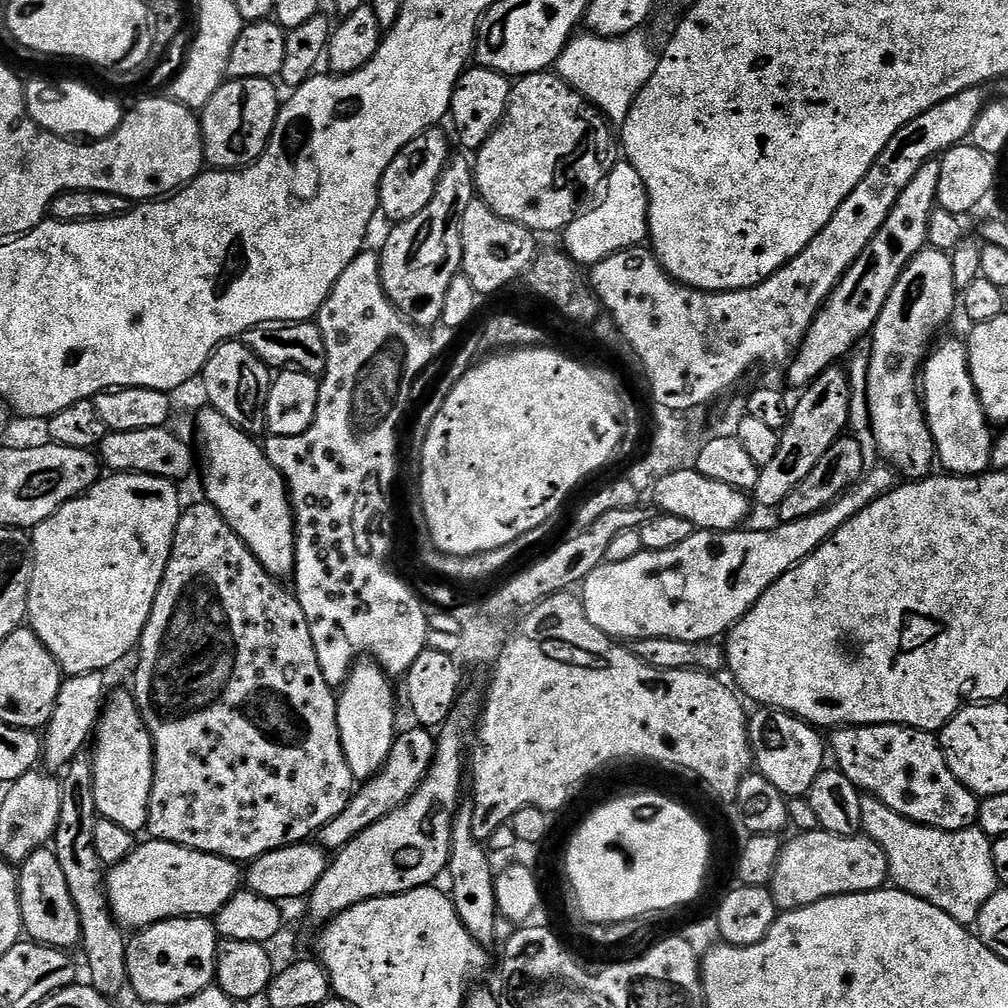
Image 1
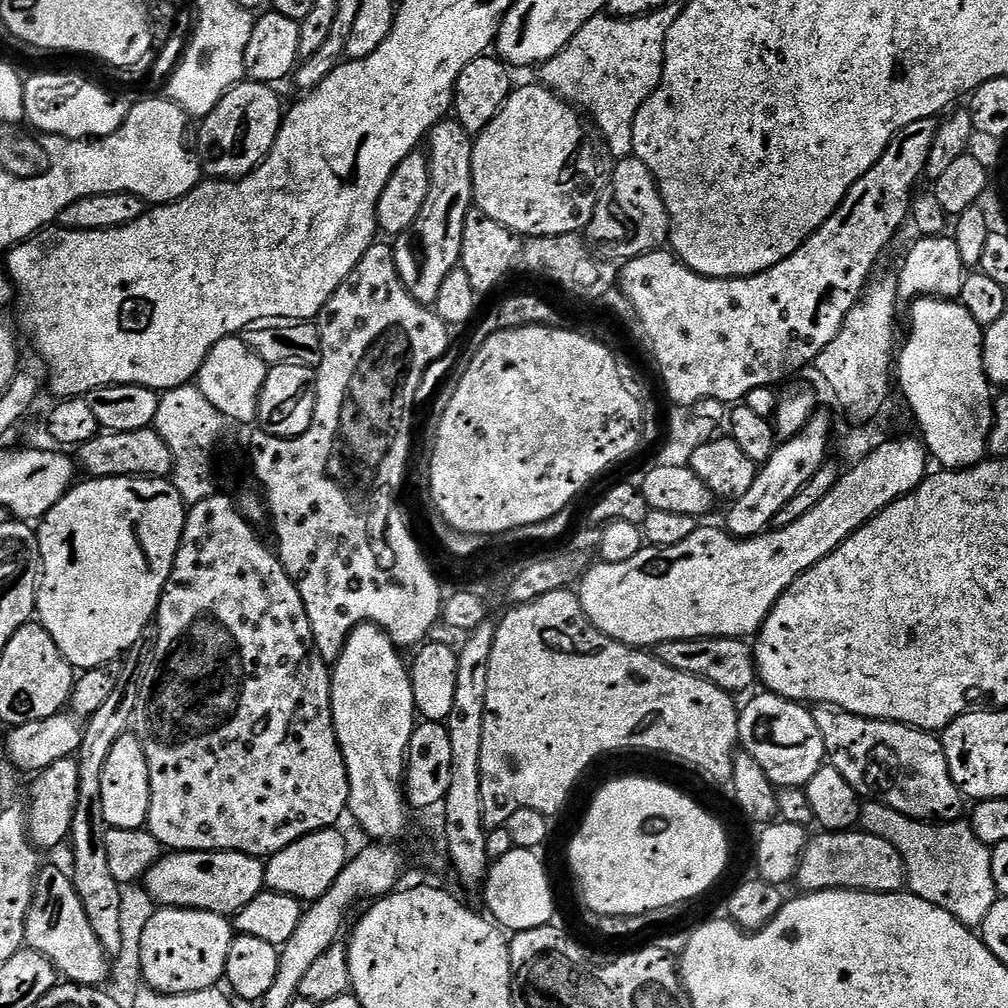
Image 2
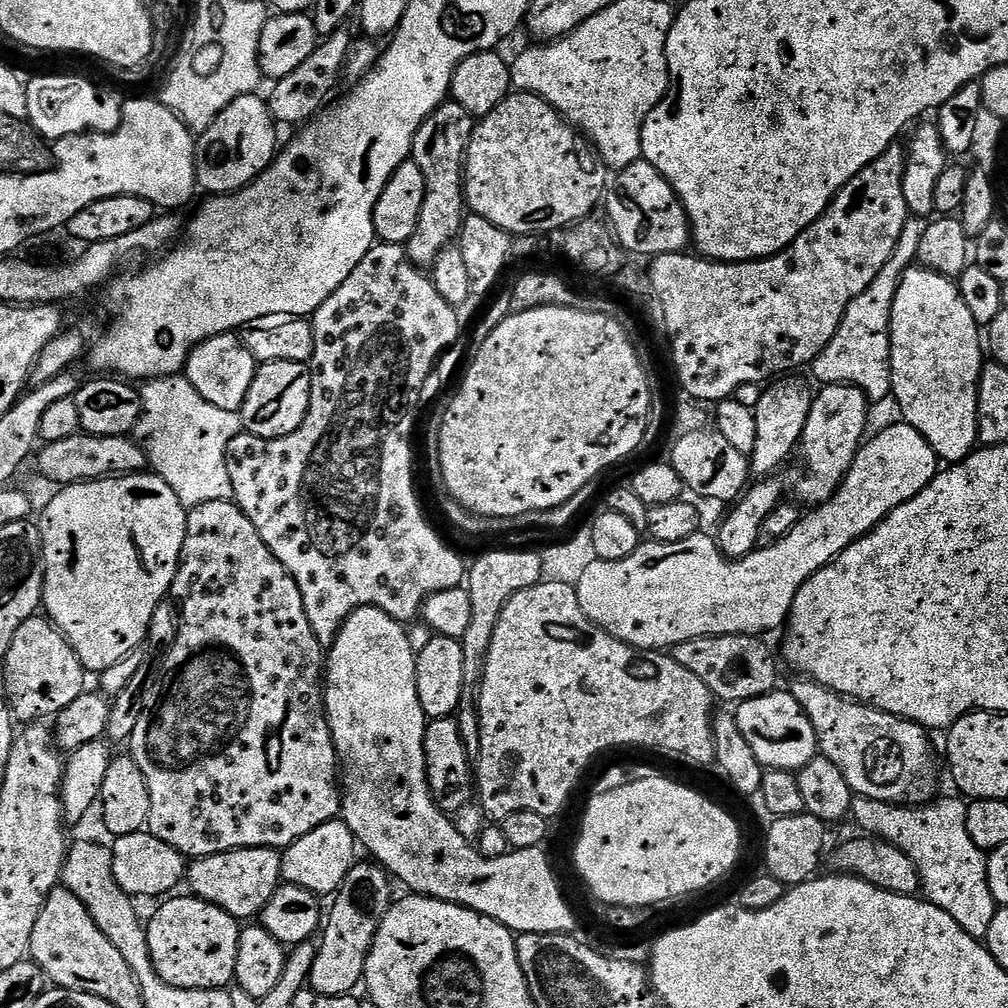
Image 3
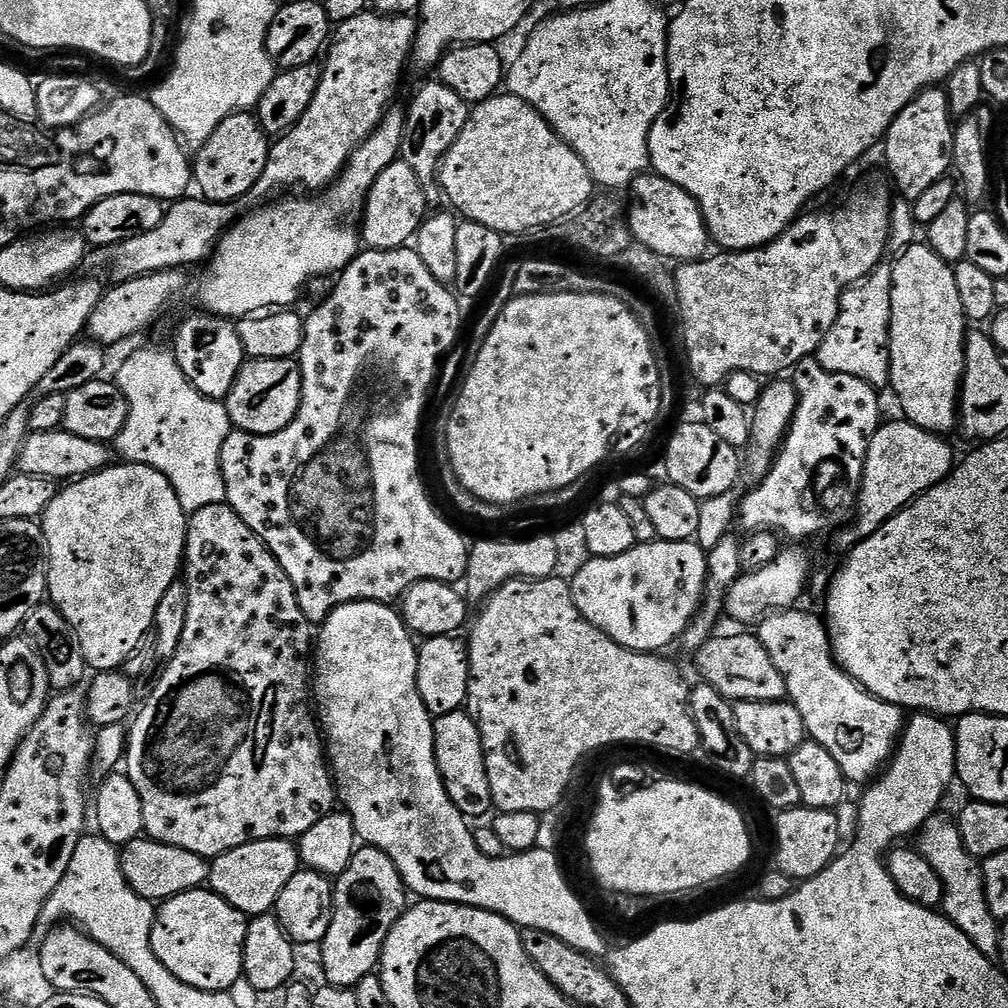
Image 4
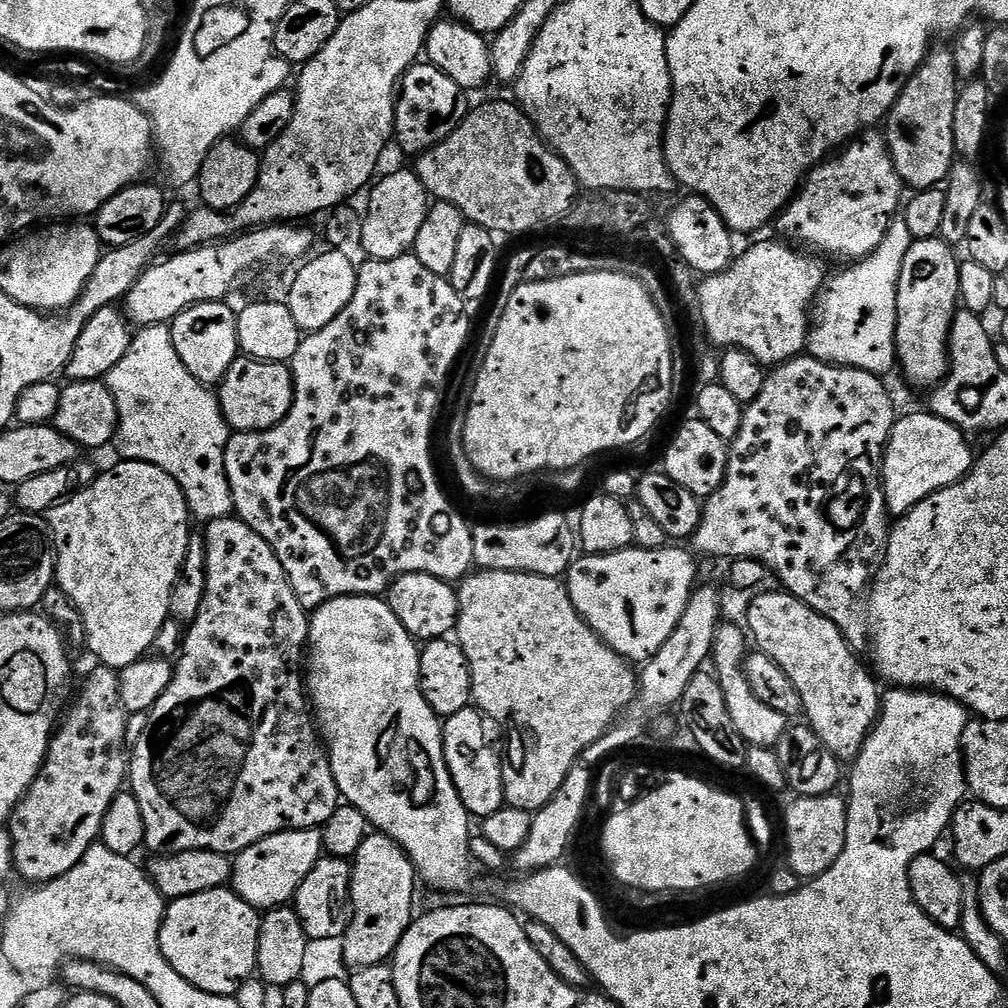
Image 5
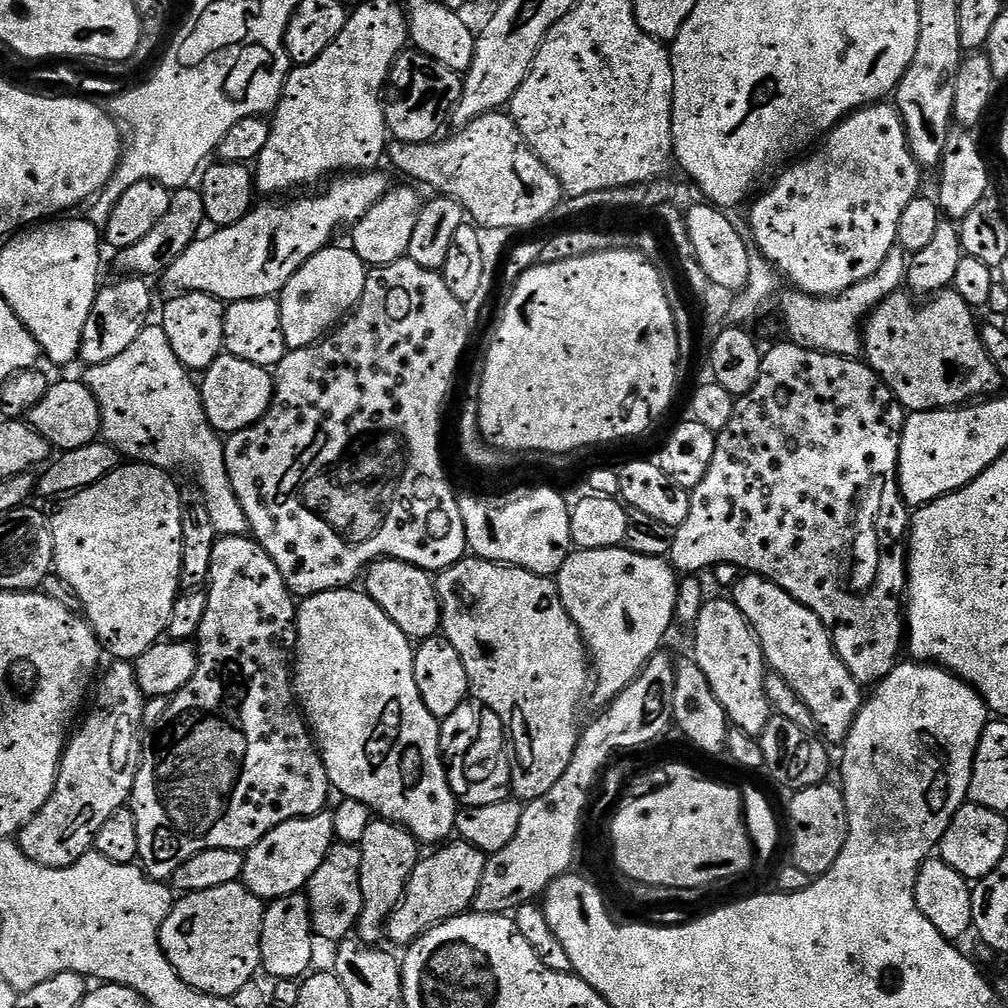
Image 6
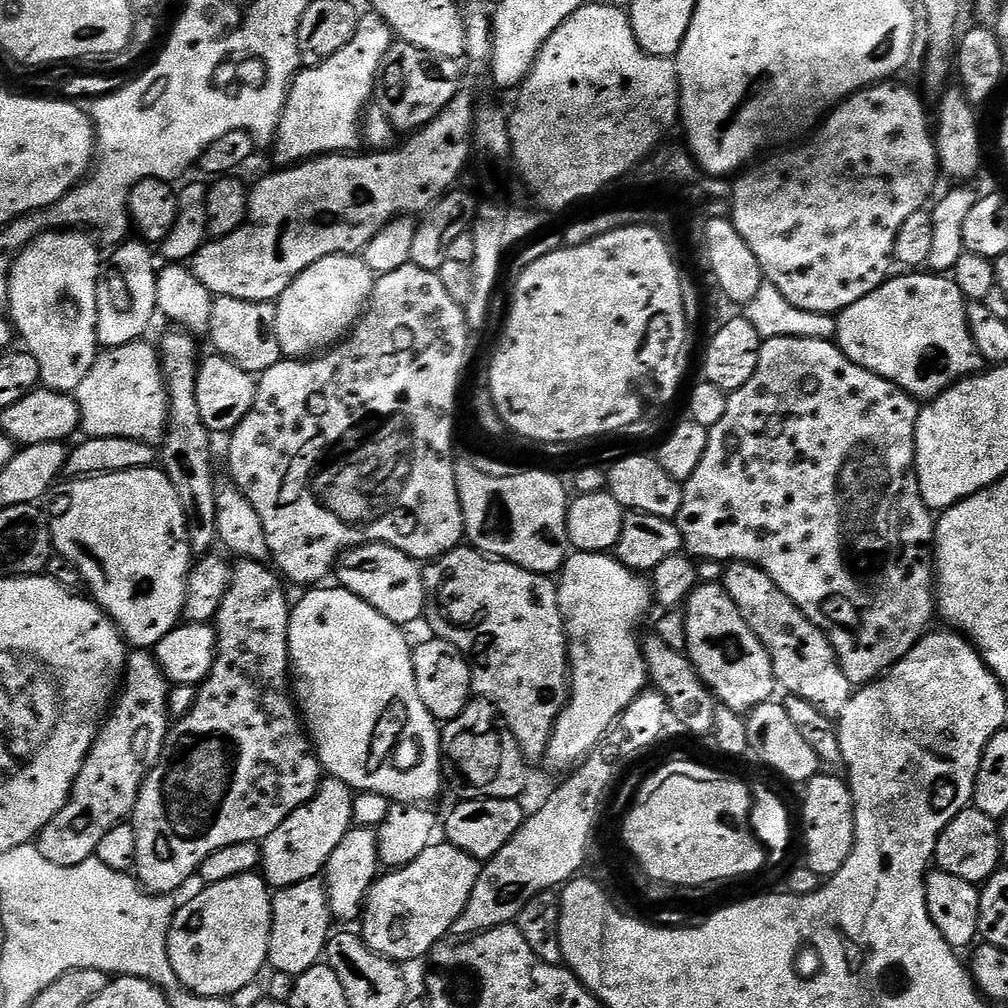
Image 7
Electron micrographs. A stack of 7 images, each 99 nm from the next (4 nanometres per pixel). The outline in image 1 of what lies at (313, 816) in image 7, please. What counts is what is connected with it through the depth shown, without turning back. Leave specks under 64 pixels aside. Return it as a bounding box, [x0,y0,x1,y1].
[106,838,242,930]

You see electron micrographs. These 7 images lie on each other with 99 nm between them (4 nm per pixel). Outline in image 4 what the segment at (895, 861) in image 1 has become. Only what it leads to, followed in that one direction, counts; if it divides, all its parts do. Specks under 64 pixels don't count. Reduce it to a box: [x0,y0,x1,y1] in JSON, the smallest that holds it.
[918,814,1002,957]

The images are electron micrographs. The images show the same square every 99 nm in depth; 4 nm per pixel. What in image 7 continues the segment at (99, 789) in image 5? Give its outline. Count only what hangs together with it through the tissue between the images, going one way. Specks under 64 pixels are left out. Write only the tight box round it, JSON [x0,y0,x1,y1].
[34,650,169,866]

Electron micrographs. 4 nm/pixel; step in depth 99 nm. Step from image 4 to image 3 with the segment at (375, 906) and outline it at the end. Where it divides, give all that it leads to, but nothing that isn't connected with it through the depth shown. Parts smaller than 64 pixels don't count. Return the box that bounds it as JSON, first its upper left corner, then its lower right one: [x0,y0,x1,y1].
[307,862,393,997]

